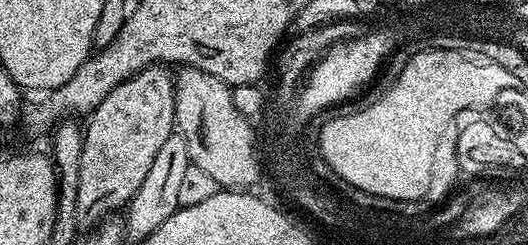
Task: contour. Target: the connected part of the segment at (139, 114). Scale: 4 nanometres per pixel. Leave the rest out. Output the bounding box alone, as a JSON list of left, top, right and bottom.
[77,63,175,227]

